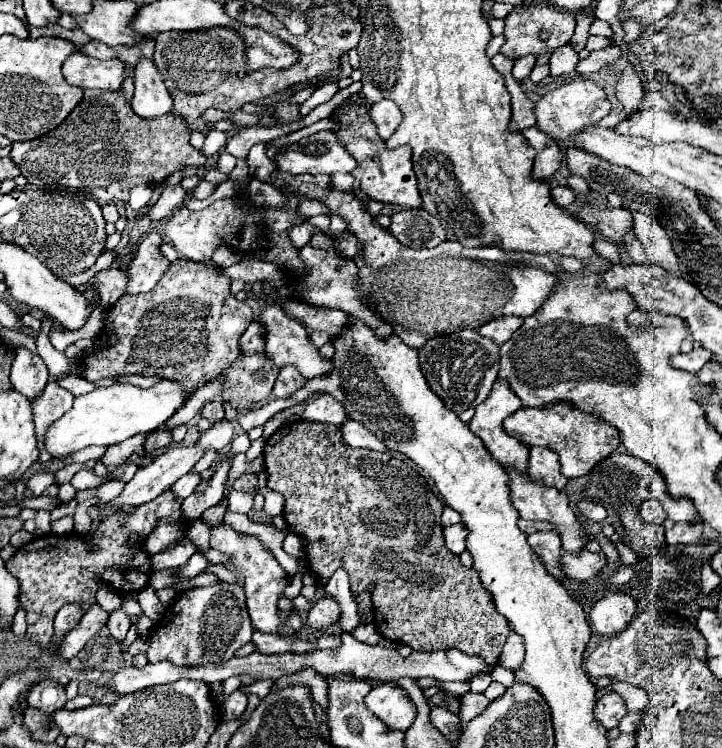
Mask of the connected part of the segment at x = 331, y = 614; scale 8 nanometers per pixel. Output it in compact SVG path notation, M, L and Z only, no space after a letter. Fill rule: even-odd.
M322 595L322 599L318 599L314 603L314 607L310 609L306 623L312 631L320 631L324 627L334 625L338 621L338 617L340 617L340 607L338 607L336 599L332 599L330 595Z

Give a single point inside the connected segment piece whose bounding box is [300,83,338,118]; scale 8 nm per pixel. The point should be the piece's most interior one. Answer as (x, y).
(323, 94)

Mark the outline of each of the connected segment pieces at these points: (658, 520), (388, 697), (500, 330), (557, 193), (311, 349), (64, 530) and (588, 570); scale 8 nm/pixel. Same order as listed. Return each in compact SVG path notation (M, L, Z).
M652 499L652 501L644 501L640 505L640 517L644 519L644 523L652 523L652 525L662 525L666 519L666 513L662 509L662 505Z
M380 683L376 685L364 699L366 707L384 721L390 729L408 731L408 727L416 719L416 705L396 683Z
M498 317L486 325L482 325L478 329L480 335L492 339L496 345L506 343L514 331L518 331L518 327L524 323L524 317Z
M554 187L554 189L550 191L550 195L552 195L552 201L554 201L558 207L568 207L568 205L572 205L572 203L574 203L574 197L576 197L576 193L574 193L572 189L568 189L568 187Z
M264 305L260 309L260 327L264 327L264 345L266 345L266 353L272 355L276 367L284 367L284 365L294 365L298 367L298 371L306 377L318 377L318 375L326 375L332 369L332 361L330 359L322 359L318 355L318 349L314 347L314 343L308 337L308 331L292 317L288 317L282 307L278 305Z
M62 517L62 519L52 523L52 533L54 535L68 535L68 533L72 533L72 527L74 527L74 519L72 517Z
M560 551L560 567L562 573L570 579L576 581L586 581L590 577L594 577L594 573L598 573L604 563L606 563L606 555L604 553L590 553L584 551L582 555L568 555L566 551Z

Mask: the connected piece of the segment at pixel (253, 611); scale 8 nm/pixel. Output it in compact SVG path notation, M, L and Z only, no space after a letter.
M220 523L212 527L212 539L210 547L218 549L220 553L230 557L230 563L244 575L244 591L246 591L246 607L252 619L252 627L262 633L278 635L280 627L284 627L284 617L278 609L278 599L284 595L284 589L288 585L288 575L280 567L280 563L274 559L272 551L256 537L234 531L228 523Z

